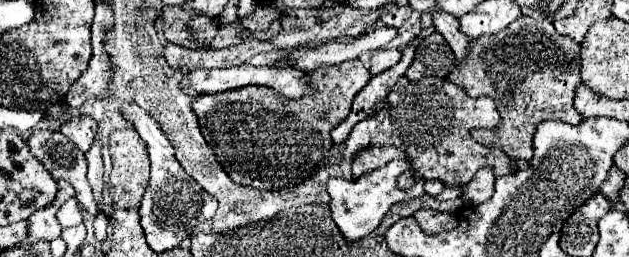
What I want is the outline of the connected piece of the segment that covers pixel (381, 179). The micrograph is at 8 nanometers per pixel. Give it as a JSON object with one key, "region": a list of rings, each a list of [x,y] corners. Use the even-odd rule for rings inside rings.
{"region":[[[400,159],[400,161],[390,161],[384,167],[380,167],[376,171],[370,171],[370,173],[364,173],[362,177],[352,179],[352,181],[346,181],[346,179],[330,179],[328,181],[328,193],[332,197],[332,201],[330,201],[332,219],[338,225],[338,229],[344,235],[348,235],[350,241],[366,237],[370,231],[374,231],[392,203],[411,199],[412,197],[421,197],[425,193],[425,181],[417,176],[415,176],[414,184],[410,189],[403,191],[398,187],[398,177],[404,171],[410,171],[410,163],[406,159]],[[376,207],[379,207],[377,208],[377,214],[375,213]]]}

